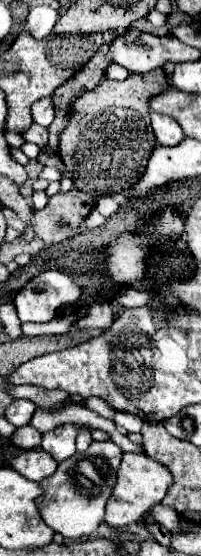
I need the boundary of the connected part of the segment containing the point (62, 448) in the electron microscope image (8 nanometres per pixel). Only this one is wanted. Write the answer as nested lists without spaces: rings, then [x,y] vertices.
[[[75,424],[56,426],[52,432],[42,434],[42,448],[46,452],[50,452],[56,458],[56,462],[62,462],[62,460],[66,460],[68,456],[72,456],[76,452],[74,440],[76,440],[76,434],[81,430],[91,432],[93,429],[84,425]]]

